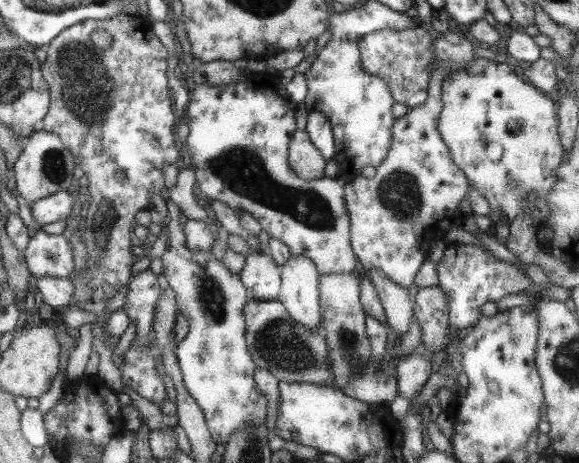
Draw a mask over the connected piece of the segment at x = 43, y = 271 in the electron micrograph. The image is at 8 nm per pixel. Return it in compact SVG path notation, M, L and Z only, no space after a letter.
M40 229L24 249L30 275L69 279L74 273L75 263L71 245L62 235L48 234Z

